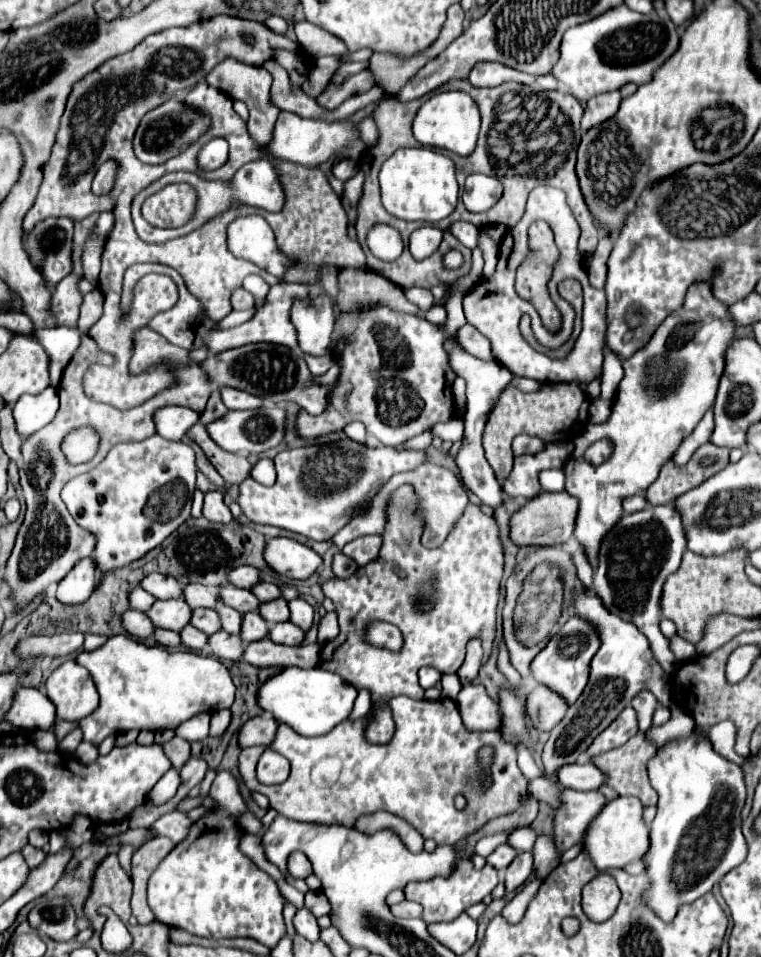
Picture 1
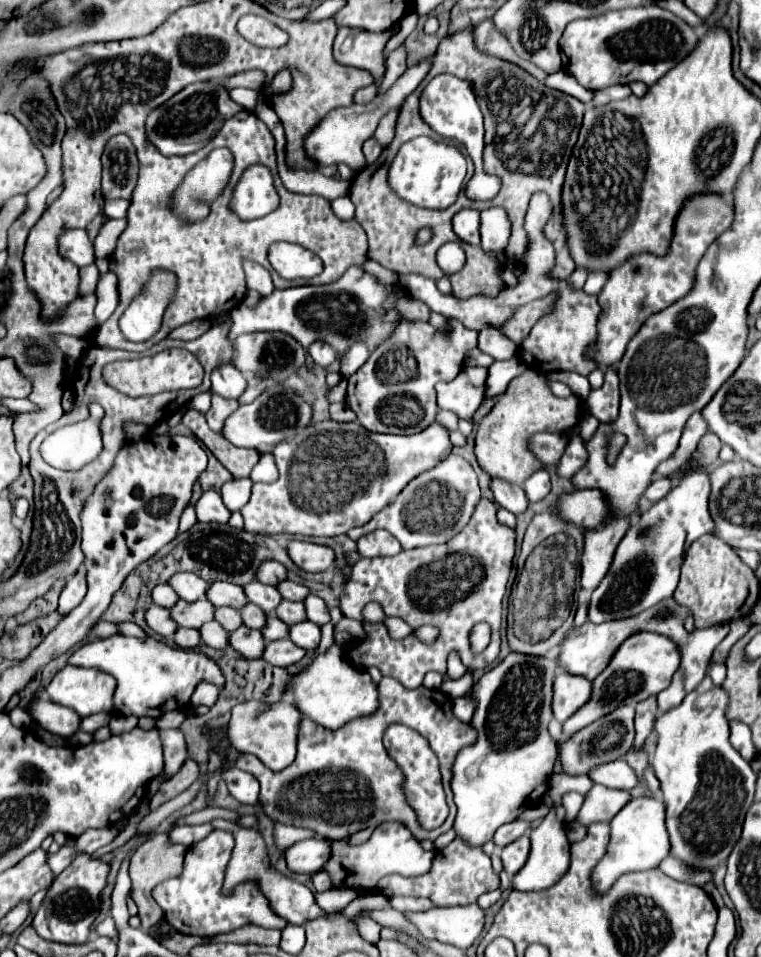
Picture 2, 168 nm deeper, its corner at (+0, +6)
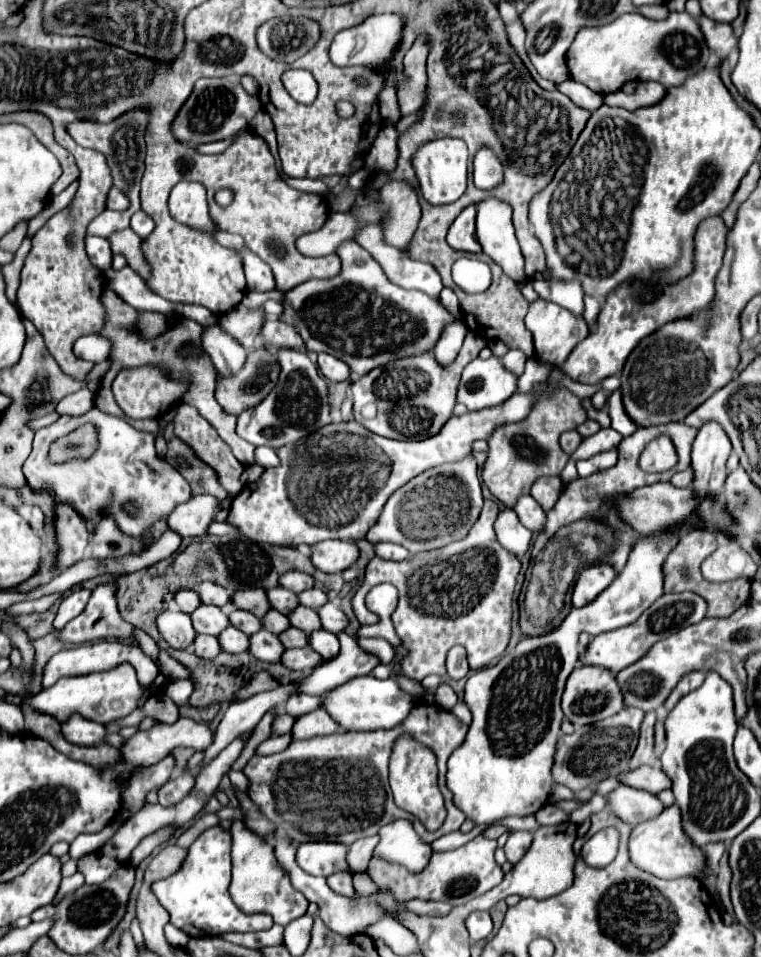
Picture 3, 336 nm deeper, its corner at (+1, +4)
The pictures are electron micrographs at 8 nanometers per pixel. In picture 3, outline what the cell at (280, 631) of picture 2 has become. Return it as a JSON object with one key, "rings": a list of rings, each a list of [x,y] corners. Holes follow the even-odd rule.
{"rings":[[[289,627],[289,631],[283,631],[283,635],[279,635],[279,641],[283,643],[285,649],[305,647],[305,645],[307,645],[307,635],[301,633],[301,631],[295,629],[295,627]]]}

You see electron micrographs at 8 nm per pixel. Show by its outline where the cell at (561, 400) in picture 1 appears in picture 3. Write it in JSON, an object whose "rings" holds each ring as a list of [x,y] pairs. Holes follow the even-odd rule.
{"rings":[[[541,383],[541,385],[533,387],[533,393],[535,391],[551,391],[551,395],[543,395],[543,399],[539,399],[539,403],[535,403],[535,407],[531,409],[531,415],[527,415],[527,419],[523,419],[519,423],[499,425],[487,439],[489,451],[487,451],[487,461],[485,461],[483,473],[481,473],[483,483],[507,507],[513,507],[517,497],[527,495],[529,487],[533,485],[533,481],[537,477],[561,475],[569,457],[559,447],[559,435],[563,431],[575,429],[579,423],[583,423],[587,419],[579,397],[575,397],[567,389],[555,387],[549,383]]]}

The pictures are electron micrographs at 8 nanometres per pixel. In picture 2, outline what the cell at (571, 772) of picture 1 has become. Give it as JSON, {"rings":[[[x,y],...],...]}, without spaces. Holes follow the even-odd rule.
{"rings":[[[612,761],[608,765],[600,765],[600,769],[594,769],[588,775],[592,777],[592,781],[602,783],[602,785],[612,787],[612,789],[630,791],[640,783],[634,769],[626,761]]]}

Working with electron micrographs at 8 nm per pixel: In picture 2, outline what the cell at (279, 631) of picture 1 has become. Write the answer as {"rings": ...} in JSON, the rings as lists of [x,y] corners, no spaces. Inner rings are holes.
{"rings":[[[304,621],[300,625],[290,627],[290,639],[302,649],[316,649],[320,645],[320,637],[322,637],[320,625],[312,621]]]}

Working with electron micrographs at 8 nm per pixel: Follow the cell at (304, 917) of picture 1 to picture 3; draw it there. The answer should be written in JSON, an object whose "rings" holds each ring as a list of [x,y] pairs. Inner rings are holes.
{"rings":[[[233,821],[233,877],[229,885],[229,895],[233,903],[245,913],[269,913],[277,925],[287,925],[293,919],[299,919],[307,911],[307,899],[303,893],[293,889],[289,875],[279,867],[275,859],[275,849],[261,835],[251,833],[245,823]]]}

